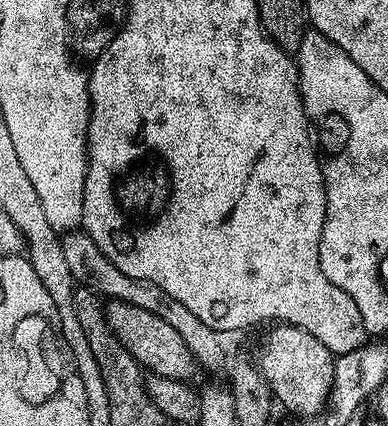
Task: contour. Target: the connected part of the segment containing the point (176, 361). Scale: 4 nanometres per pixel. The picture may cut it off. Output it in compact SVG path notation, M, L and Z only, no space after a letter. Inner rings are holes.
M109 301L104 308L104 319L110 324L114 336L134 356L134 360L148 374L170 376L170 380L188 382L198 371L196 357L186 348L186 340L162 316L154 316L154 312L146 312L146 308L138 308L134 304Z

